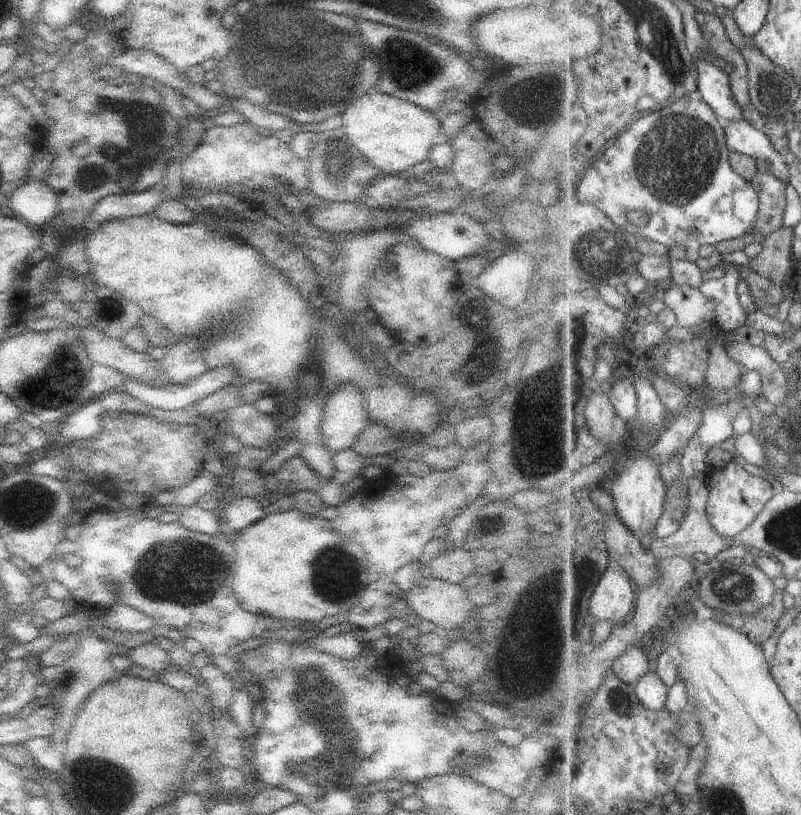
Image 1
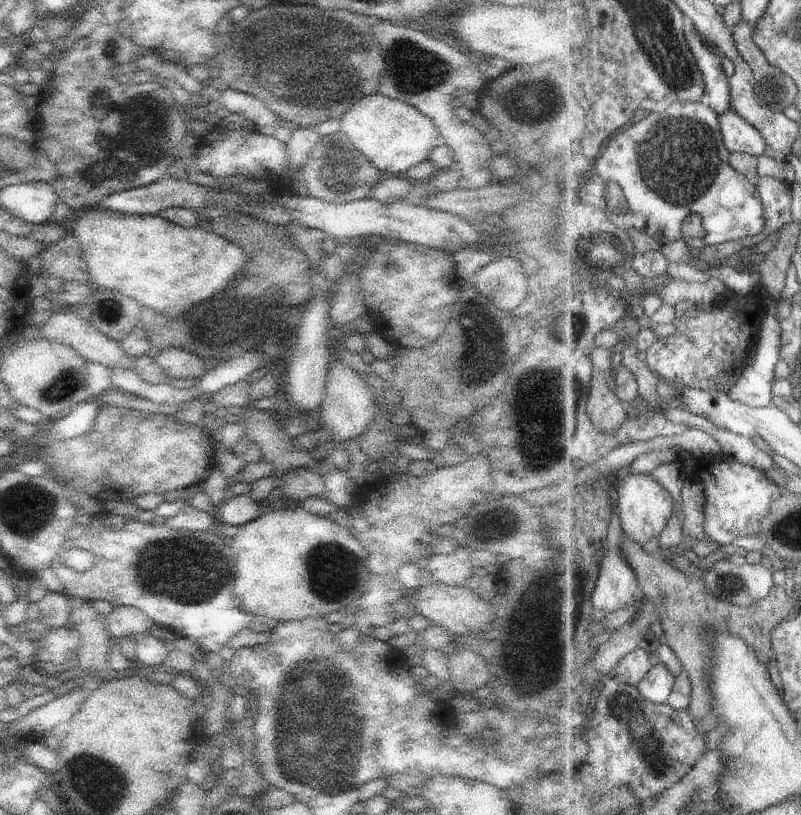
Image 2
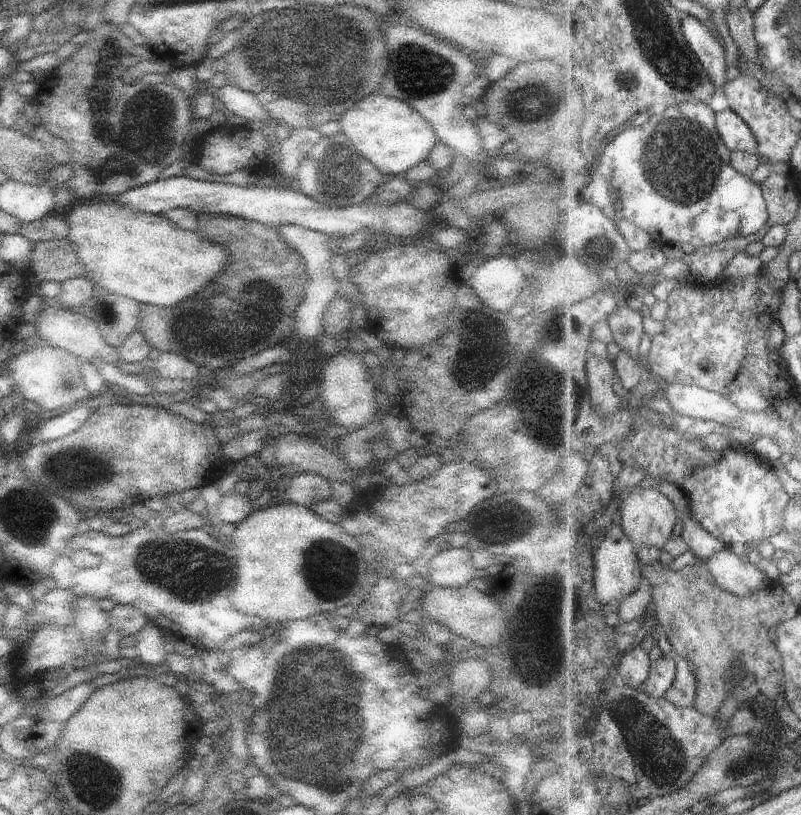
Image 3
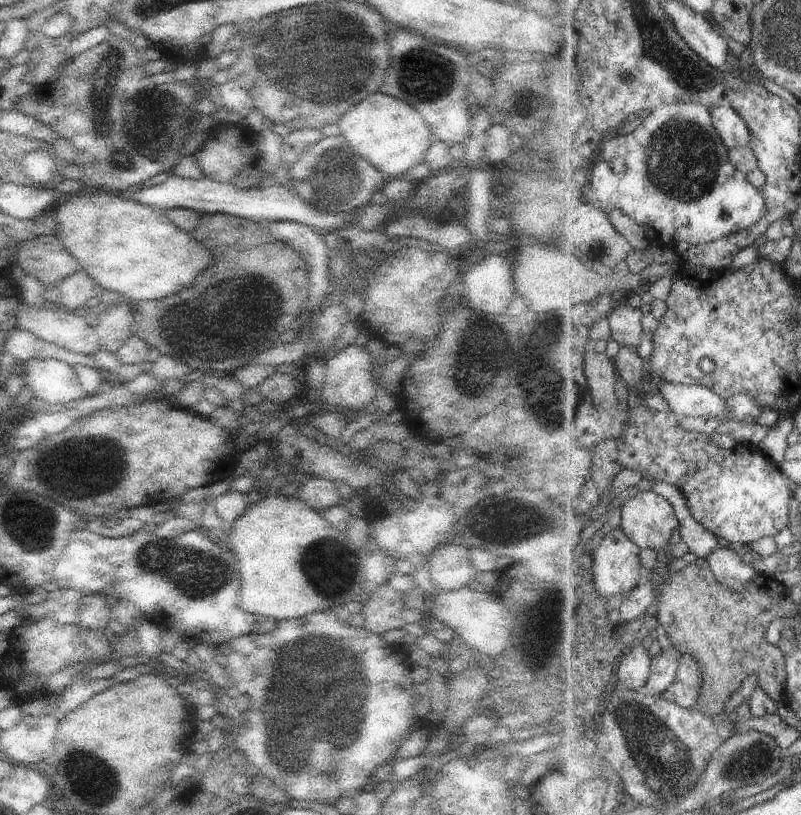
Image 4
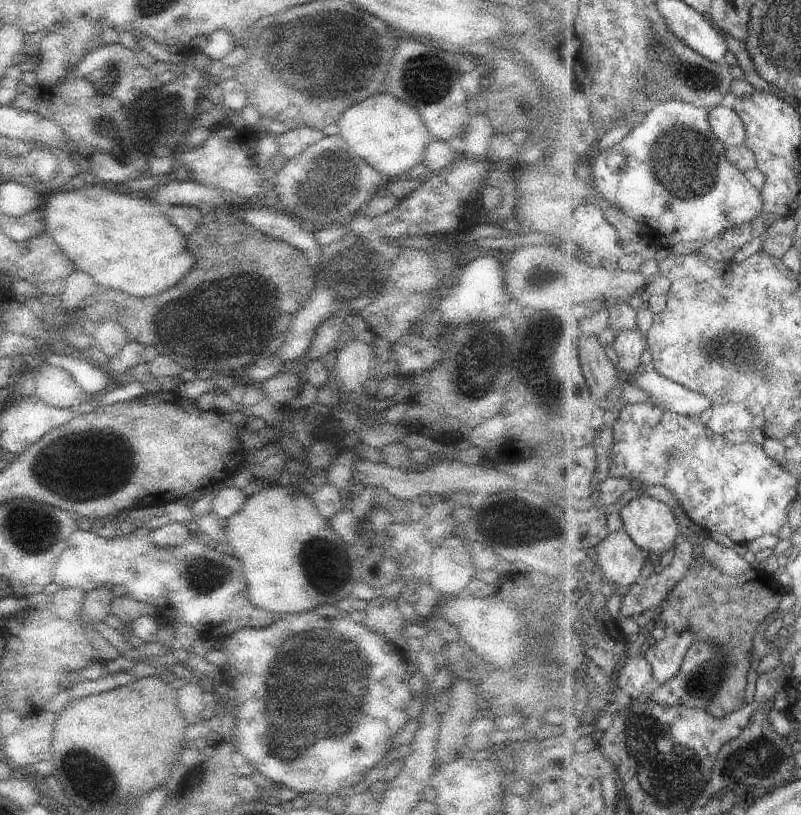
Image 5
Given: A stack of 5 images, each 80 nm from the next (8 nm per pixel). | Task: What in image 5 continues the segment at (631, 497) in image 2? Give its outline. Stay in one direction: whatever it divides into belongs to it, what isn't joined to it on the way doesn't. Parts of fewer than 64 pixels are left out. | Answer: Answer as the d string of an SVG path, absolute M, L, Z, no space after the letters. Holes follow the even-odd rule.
M642 492L620 511L622 528L651 557L663 555L674 548L681 525L674 509Z

